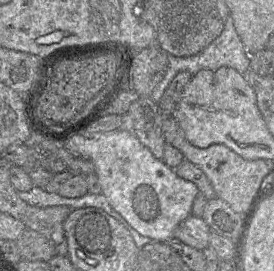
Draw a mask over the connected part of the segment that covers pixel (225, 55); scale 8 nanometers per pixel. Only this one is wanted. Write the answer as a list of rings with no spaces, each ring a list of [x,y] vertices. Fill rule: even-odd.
[[[230,16],[226,19],[221,35],[200,53],[189,57],[168,55],[165,75],[148,98],[159,103],[179,72],[186,71],[195,75],[200,70],[216,70],[221,67],[233,68],[243,75],[250,69],[250,55],[237,34]]]

